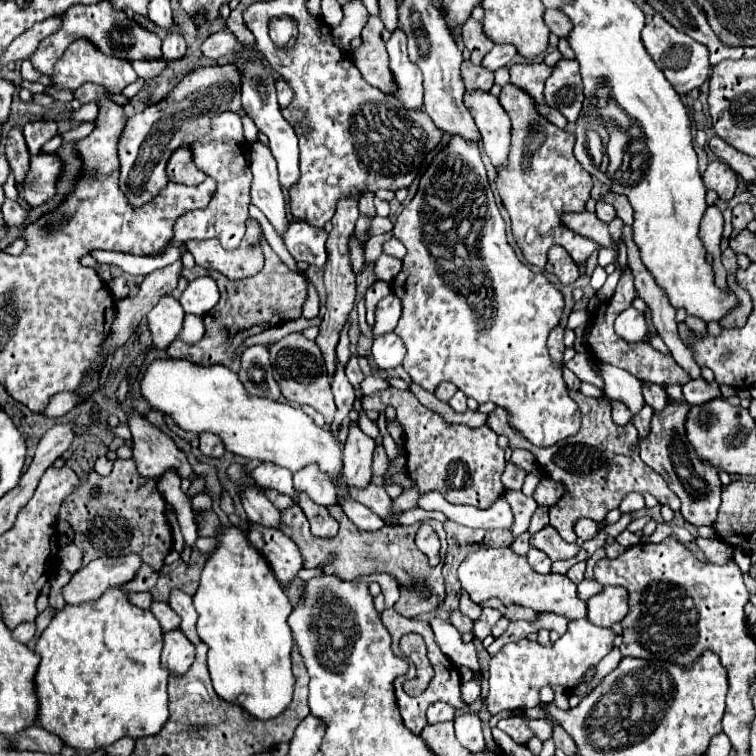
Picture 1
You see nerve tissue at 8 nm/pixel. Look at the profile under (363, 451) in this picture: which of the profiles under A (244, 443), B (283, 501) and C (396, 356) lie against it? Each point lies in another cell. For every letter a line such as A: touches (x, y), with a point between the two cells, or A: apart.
A: touches (342, 463)
B: apart
C: apart

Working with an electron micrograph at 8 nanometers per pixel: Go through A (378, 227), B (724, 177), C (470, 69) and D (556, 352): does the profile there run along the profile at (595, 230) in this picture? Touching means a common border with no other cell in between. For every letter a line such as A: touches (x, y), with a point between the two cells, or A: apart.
A: apart
B: apart
C: apart
D: apart

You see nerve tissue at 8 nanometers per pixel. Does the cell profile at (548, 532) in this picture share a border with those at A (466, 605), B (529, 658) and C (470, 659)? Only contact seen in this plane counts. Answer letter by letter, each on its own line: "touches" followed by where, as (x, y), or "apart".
A: apart
B: apart
C: apart

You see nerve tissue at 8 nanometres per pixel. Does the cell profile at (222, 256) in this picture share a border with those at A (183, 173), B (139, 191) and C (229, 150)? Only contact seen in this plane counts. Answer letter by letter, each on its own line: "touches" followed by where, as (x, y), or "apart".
A: apart
B: apart
C: touches (219, 241)

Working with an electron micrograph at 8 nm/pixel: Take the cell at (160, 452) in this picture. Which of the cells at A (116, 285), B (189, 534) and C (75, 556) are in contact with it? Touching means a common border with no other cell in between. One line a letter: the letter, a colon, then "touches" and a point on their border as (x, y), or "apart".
A: apart
B: touches (170, 470)
C: apart

